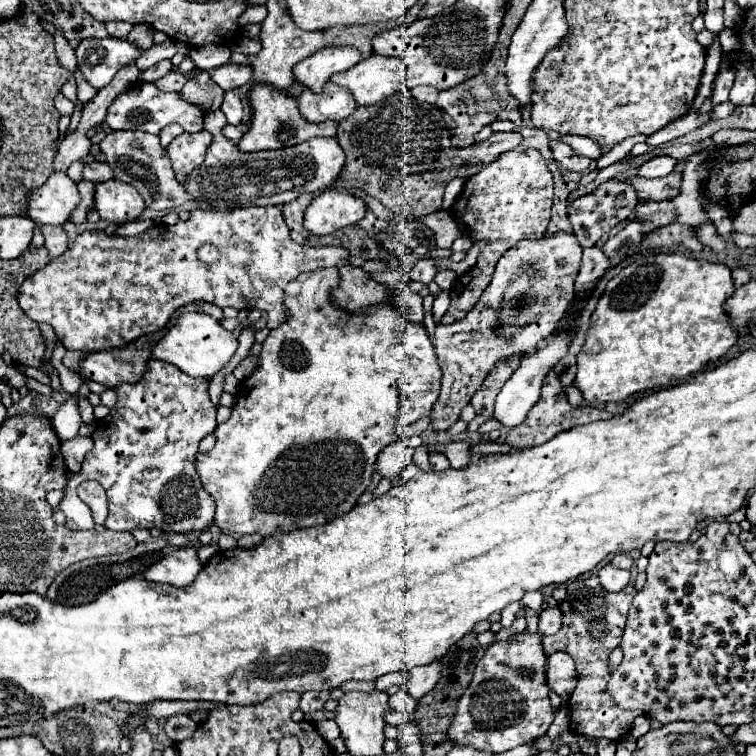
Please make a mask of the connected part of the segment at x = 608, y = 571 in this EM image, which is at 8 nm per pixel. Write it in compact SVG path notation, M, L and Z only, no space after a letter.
M611 564L603 566L599 572L597 572L599 580L601 580L601 586L607 590L607 592L619 592L623 590L629 582L631 582L631 572L629 570L619 570Z

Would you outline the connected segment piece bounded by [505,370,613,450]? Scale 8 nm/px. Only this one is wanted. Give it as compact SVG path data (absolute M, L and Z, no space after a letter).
M551 370L547 372L545 380L543 380L543 386L541 386L541 396L539 400L533 404L533 408L529 410L525 422L513 430L509 430L509 436L505 440L505 444L521 450L521 448L531 448L531 446L539 446L539 444L545 444L547 440L551 440L555 434L559 432L565 432L567 428L573 428L577 424L589 424L589 422L595 422L595 420L607 420L611 418L613 414L607 412L607 410L599 410L599 408L593 408L593 406L579 406L579 408L573 408L569 402L567 402L567 396L563 392L563 386L559 386L559 378L557 374Z

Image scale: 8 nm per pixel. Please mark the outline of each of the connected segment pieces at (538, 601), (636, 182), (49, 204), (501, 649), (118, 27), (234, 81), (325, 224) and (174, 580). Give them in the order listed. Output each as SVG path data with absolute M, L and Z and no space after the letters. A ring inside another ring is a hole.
M527 592L527 596L523 596L521 604L531 608L531 610L541 610L543 608L543 594L541 592Z
M673 170L665 178L655 178L655 180L647 180L641 176L629 178L629 184L635 188L637 198L639 200L653 200L653 202L673 200L681 192L681 182L683 182L683 176L677 170Z
M53 172L49 180L31 192L27 216L35 224L63 226L79 204L77 184L63 172Z
M513 634L509 640L497 640L477 664L473 680L457 702L457 714L449 728L453 744L469 744L485 752L507 752L519 744L533 744L551 726L555 712L549 704L549 686L545 676L547 656L539 634ZM463 726L473 726L473 732L463 734Z
M107 22L105 26L107 26L109 34L115 36L115 38L125 38L133 28L129 22Z
M223 64L219 68L215 68L211 74L211 80L221 86L223 90L235 90L241 88L243 84L247 84L253 76L253 68L251 66L241 66L241 64Z
M325 190L309 204L305 212L305 228L315 236L331 234L339 228L357 224L365 212L365 202L351 192Z
M191 546L175 548L165 558L161 558L157 564L147 568L143 572L143 578L151 580L151 582L165 582L165 584L183 588L197 578L201 568L203 566L197 558L195 548L191 548Z

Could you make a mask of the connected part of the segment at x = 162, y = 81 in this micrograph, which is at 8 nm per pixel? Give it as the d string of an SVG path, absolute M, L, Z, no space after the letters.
M171 70L167 76L159 78L155 84L159 90L163 92L179 92L183 86L185 86L185 76L179 72L179 70Z

